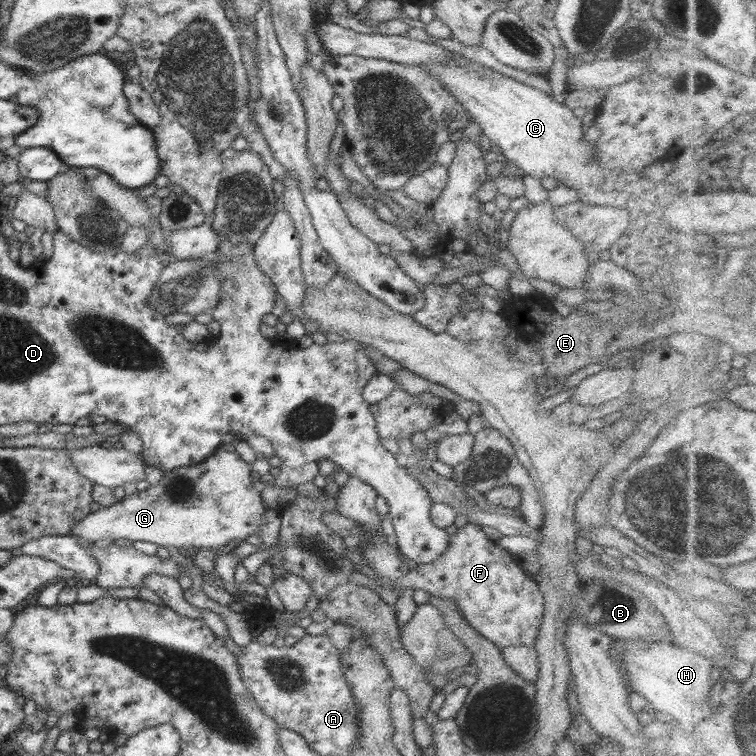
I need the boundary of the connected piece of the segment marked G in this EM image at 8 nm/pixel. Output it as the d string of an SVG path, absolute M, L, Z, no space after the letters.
M217 448L213 453L211 453L205 460L197 463L196 465L183 466L180 468L173 468L173 470L167 473L163 472L163 476L156 484L149 487L142 492L135 492L131 496L124 496L119 501L115 501L113 505L109 507L100 507L97 511L87 513L81 520L77 520L71 528L69 528L69 534L71 536L78 535L89 542L90 545L95 542L95 540L103 538L111 538L111 540L117 540L117 538L125 538L134 544L137 541L150 542L159 546L172 547L175 549L185 548L185 547L195 547L196 550L199 548L216 549L216 548L231 548L234 546L235 542L241 542L243 538L249 534L259 534L261 524L265 522L261 520L262 514L265 510L265 504L261 500L261 496L257 490L257 487L251 483L251 470L249 464L246 463L237 455L236 452L225 452L222 449Z

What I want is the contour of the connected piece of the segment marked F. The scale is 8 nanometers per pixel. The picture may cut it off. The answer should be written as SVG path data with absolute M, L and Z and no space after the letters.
M466 523L448 537L449 546L437 560L433 560L431 564L412 565L405 575L397 578L395 587L423 590L425 593L437 595L439 599L453 601L466 624L499 649L511 645L534 648L535 636L538 634L543 614L543 595L539 591L537 581L521 570L516 557L499 548L494 541L487 539L477 524Z

